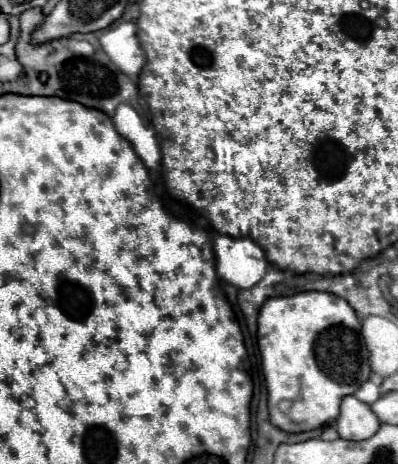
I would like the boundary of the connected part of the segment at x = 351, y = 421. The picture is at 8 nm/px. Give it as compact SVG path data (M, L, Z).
M346 396L340 406L336 428L344 440L366 440L378 432L380 420L368 404L360 402L356 396Z

